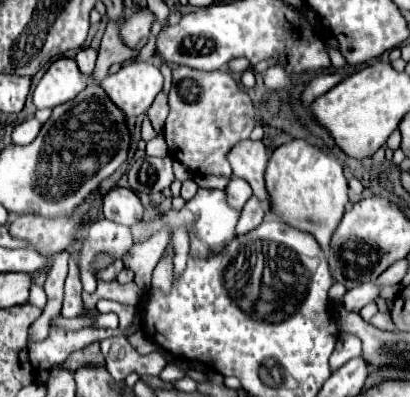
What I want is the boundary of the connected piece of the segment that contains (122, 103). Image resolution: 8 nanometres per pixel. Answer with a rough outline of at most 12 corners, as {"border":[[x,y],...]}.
{"border":[[125,63],[101,87],[127,117],[163,89],[153,63]]}

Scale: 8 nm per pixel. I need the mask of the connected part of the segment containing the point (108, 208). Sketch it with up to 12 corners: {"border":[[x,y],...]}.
{"border":[[115,187],[103,199],[109,221],[133,227],[145,205],[135,191]]}

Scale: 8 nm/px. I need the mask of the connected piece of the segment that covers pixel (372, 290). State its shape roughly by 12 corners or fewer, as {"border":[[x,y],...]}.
{"border":[[375,281],[349,289],[343,305],[349,311],[361,311],[375,303],[381,287]]}

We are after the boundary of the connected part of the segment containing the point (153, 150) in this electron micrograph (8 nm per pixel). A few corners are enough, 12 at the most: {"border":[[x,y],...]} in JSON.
{"border":[[161,135],[147,143],[149,157],[166,157],[167,143]]}

